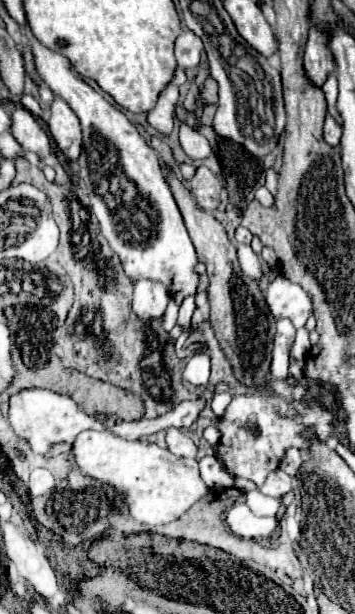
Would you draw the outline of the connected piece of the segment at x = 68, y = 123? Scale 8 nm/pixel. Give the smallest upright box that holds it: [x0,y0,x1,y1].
[47,96,81,162]

